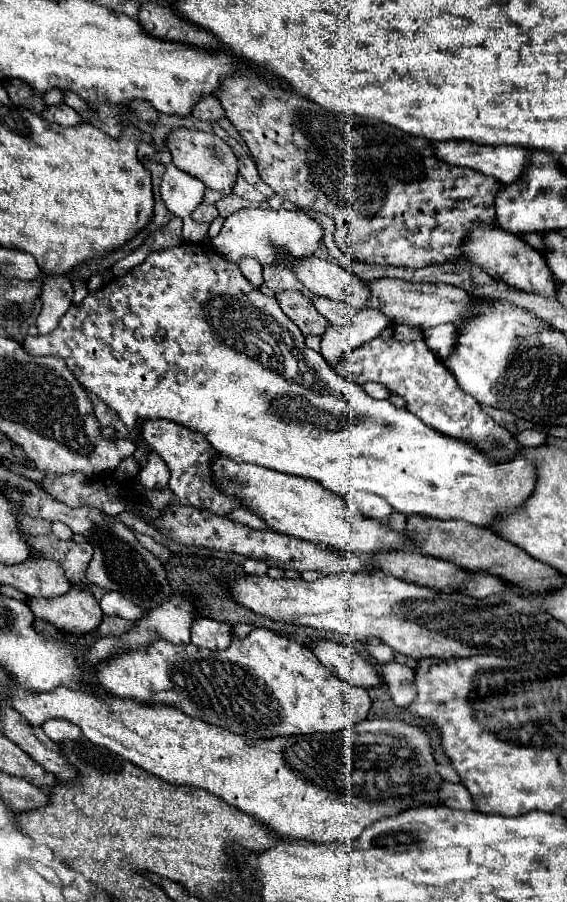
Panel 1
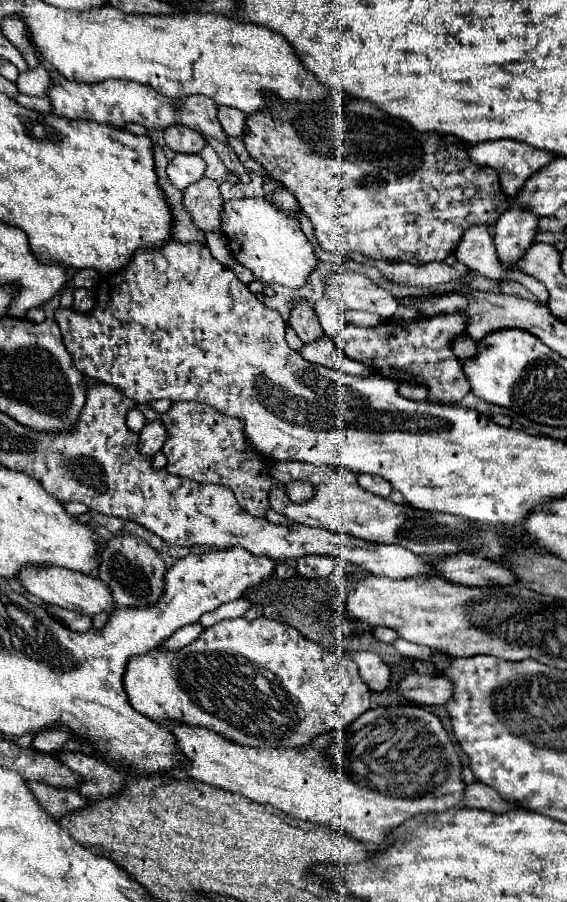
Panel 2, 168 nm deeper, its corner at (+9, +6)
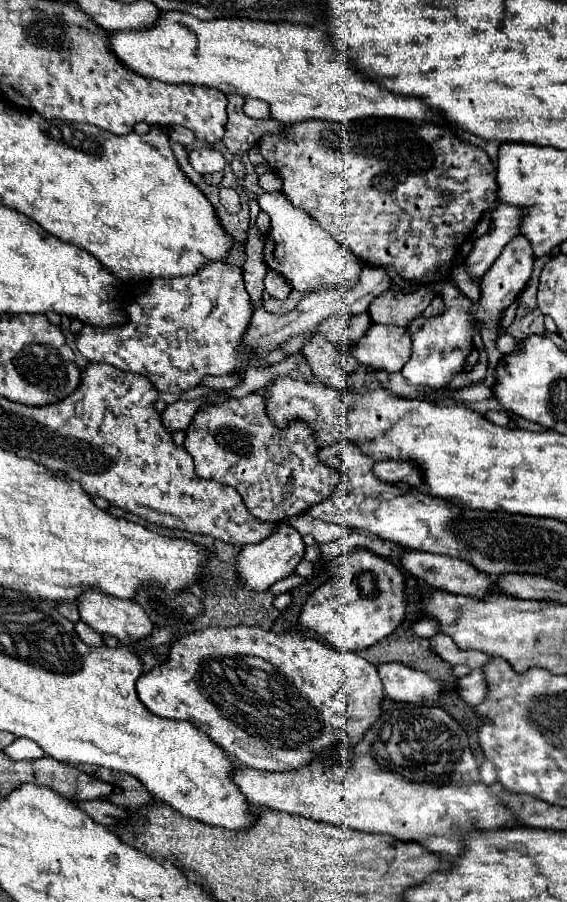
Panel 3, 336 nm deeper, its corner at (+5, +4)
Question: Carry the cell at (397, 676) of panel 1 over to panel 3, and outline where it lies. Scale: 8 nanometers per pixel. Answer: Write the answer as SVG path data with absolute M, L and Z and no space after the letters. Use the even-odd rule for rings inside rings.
M474 670L472 674L458 678L456 684L458 684L456 686L456 696L462 702L466 702L468 706L480 704L484 700L482 696L486 694L486 686L484 686L484 676L482 676L480 670Z

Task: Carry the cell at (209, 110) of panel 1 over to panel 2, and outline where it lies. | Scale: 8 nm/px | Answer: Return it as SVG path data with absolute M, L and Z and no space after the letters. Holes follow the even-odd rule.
M220 106L220 122L224 126L224 132L234 138L242 138L246 130L246 114L242 110Z

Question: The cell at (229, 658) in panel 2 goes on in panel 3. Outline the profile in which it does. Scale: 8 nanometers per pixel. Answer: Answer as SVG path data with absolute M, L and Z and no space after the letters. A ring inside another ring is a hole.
M210 626L206 630L184 634L178 642L172 644L172 658L168 658L164 664L152 668L150 672L142 674L136 680L136 692L138 692L138 698L142 700L142 704L152 714L156 714L160 718L172 718L172 720L188 720L188 722L196 724L204 734L208 734L208 738L214 744L224 748L224 752L228 756L232 756L236 764L258 768L258 770L270 770L270 772L296 770L300 766L306 766L316 756L328 754L330 748L336 746L336 744L342 744L346 750L356 746L360 742L364 730L380 718L380 712L382 712L380 702L384 698L382 682L378 678L378 672L376 672L374 664L360 658L355 652L336 650L336 648L330 648L330 646L326 646L326 644L314 640L314 638L306 638L306 636L300 634L298 626L288 630L288 632L282 632L282 634L274 634L274 632L258 628L258 626L232 626L232 628L214 628L214 626Z

